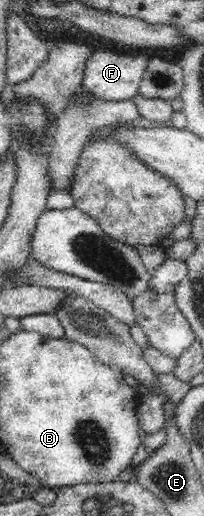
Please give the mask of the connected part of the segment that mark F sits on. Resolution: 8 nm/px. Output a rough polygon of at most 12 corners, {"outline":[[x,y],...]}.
{"outline":[[93,52],[82,90],[107,102],[138,94],[142,52]]}

